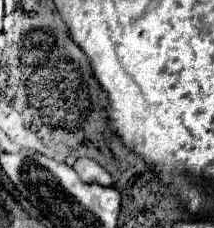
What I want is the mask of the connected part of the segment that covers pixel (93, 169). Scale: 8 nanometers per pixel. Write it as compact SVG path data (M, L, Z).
M90 158L76 160L74 170L80 176L80 180L84 180L84 182L94 182L94 184L100 184L100 186L114 186L110 174Z

